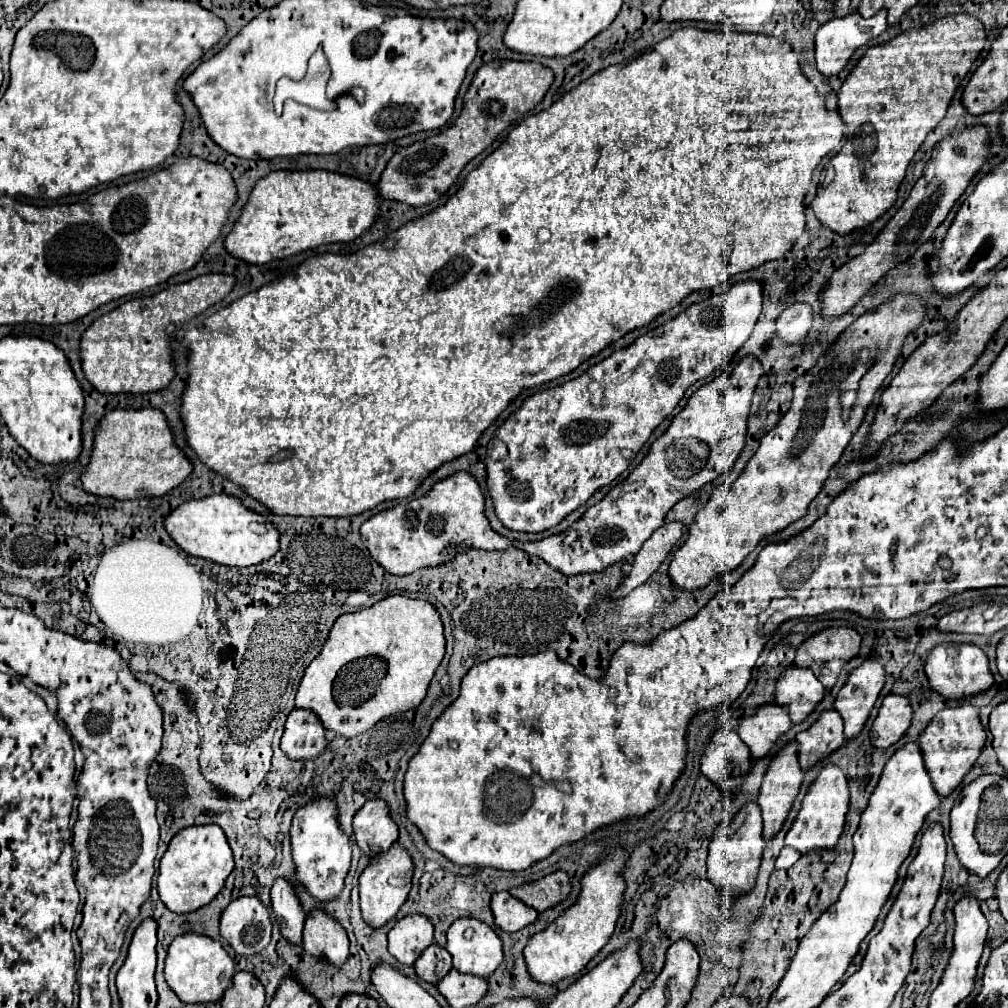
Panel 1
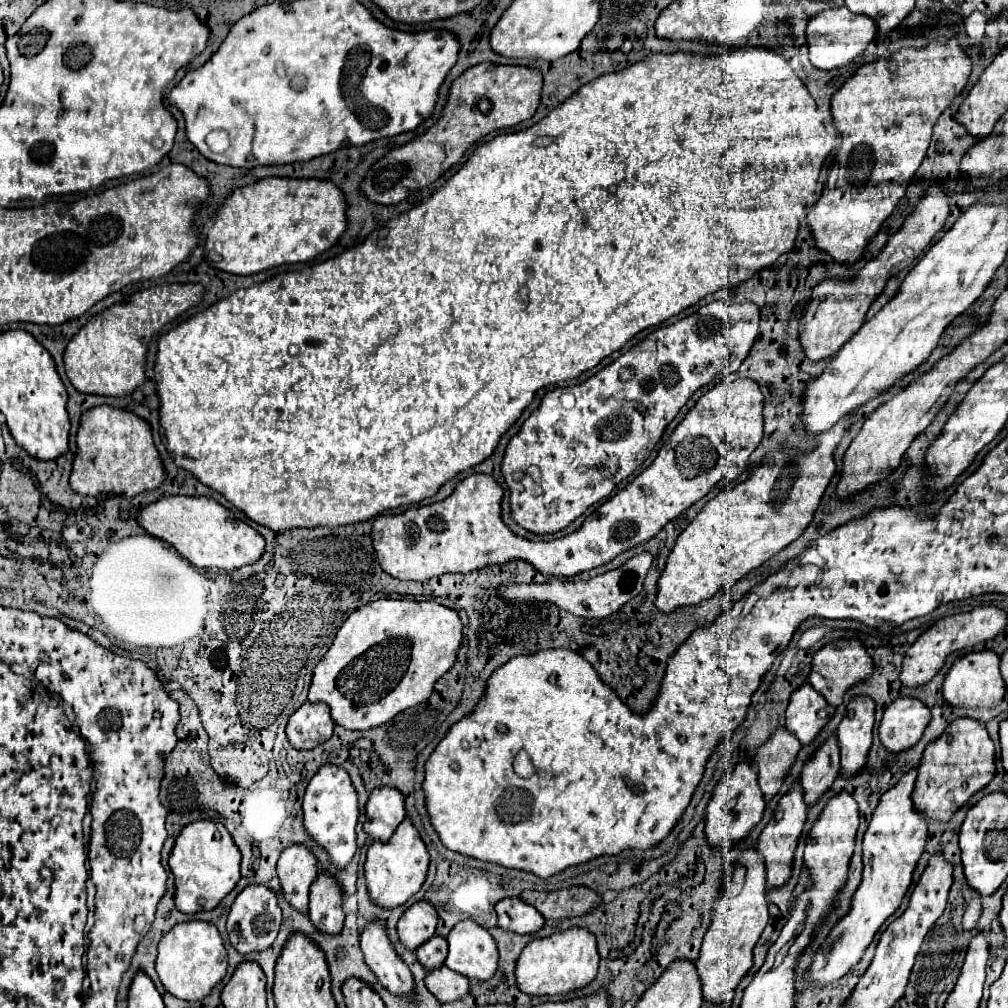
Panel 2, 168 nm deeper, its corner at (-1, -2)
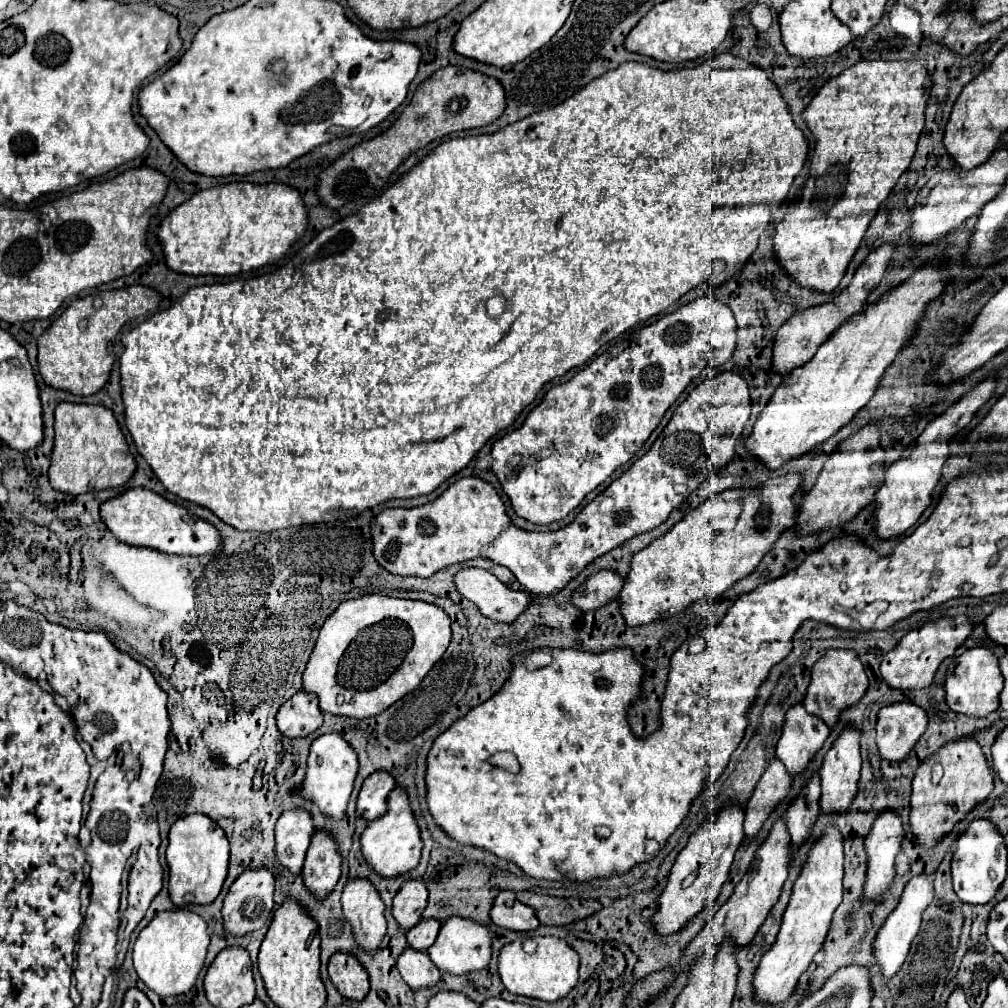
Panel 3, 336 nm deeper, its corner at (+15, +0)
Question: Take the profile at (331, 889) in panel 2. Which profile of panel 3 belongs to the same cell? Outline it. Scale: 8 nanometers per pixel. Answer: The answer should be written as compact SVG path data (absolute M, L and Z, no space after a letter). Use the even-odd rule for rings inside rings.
M316 829L302 869L304 885L316 897L322 899L336 887L340 879L340 869L342 869L342 855L334 835L330 831Z

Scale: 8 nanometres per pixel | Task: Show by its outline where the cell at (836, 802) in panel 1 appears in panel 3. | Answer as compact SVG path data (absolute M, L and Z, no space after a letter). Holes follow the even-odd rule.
M826 827L824 835L810 851L808 861L802 867L802 875L794 883L778 939L774 947L762 957L754 973L756 1003L770 1003L774 1007L782 1005L794 993L800 975L808 969L814 955L822 949L832 923L832 915L836 907L842 903L842 875L844 875L842 861L844 851L840 831L836 827Z

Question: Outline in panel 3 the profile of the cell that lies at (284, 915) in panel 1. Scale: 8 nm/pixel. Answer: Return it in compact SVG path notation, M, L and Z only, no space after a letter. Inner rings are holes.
M286 809L276 823L276 857L292 873L300 873L314 833L312 815L306 809Z

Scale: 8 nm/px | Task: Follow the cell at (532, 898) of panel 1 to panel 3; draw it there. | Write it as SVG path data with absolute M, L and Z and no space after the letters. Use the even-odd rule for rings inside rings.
M520 891L518 899L530 905L544 925L568 925L602 909L602 903L596 899L558 899L534 891Z

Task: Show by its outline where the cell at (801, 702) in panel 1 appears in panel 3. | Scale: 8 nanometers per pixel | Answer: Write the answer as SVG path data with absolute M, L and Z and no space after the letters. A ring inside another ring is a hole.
M794 705L786 713L782 737L776 747L776 757L784 763L790 777L800 775L814 755L822 749L830 729L820 717L810 715L802 705Z

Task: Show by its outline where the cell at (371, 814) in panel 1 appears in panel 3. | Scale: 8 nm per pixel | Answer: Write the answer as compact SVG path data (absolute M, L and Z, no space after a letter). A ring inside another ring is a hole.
M372 773L370 777L366 777L356 803L358 817L366 821L374 821L380 815L384 815L388 793L394 787L396 787L396 781L390 773Z

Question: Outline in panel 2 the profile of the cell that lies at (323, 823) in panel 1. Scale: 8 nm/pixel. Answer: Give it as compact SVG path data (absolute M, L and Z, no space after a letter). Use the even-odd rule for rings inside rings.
M324 765L312 777L304 801L304 829L312 837L312 841L330 857L332 865L342 871L348 867L356 853L356 823L358 823L358 797L350 783L350 777L344 769Z

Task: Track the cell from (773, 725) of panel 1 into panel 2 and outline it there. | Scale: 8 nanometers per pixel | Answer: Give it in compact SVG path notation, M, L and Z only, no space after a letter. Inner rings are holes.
M778 727L770 739L756 749L754 765L758 769L758 785L766 799L778 793L798 749L800 741L786 727Z

